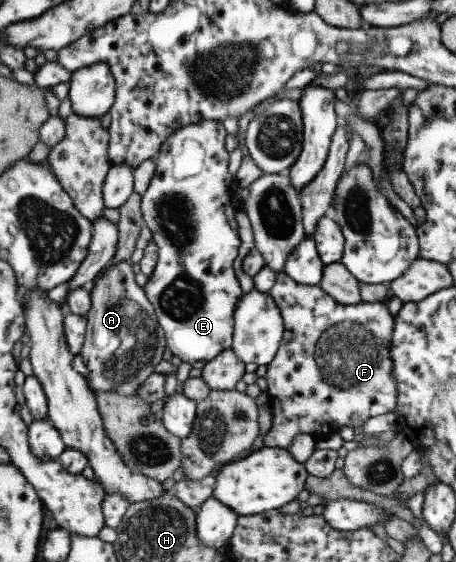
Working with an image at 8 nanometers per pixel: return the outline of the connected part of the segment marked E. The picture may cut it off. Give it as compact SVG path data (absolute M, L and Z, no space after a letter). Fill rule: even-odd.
M217 120L203 121L201 124L187 125L186 128L179 129L178 132L170 135L162 145L161 151L155 158L157 162L156 175L149 186L149 190L142 195L142 214L144 221L153 232L153 241L159 246L160 258L153 273L148 276L148 282L144 285L147 297L151 300L161 328L165 330L165 339L170 351L177 358L185 363L197 363L197 361L213 360L215 356L221 354L233 343L234 313L243 293L239 288L237 277L233 272L233 259L237 257L237 247L239 247L239 236L237 235L237 225L233 214L239 206L239 201L235 198L235 191L231 187L231 175L227 173L227 151L223 149L223 125Z

